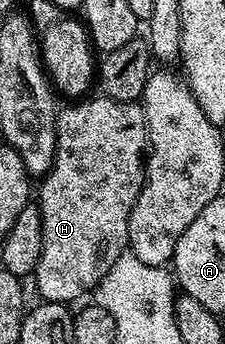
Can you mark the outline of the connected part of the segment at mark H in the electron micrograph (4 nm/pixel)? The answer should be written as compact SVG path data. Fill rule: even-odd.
M103 96L89 97L89 102L81 101L79 104L68 104L68 106L59 111L56 115L56 159L52 161L52 166L47 174L43 175L41 186L38 186L38 205L40 215L42 216L42 256L36 265L34 281L36 281L36 290L39 296L46 302L63 302L72 304L75 298L80 298L84 293L95 291L95 288L114 268L114 260L118 256L126 253L128 244L128 221L130 212L136 203L136 197L140 195L140 187L144 185L144 164L146 161L146 143L148 140L148 122L144 118L144 108L140 102L115 102Z

